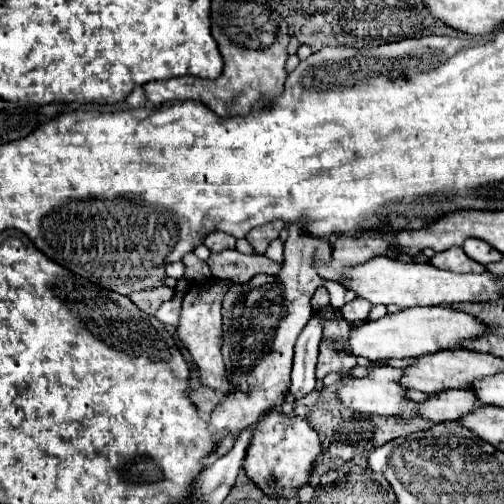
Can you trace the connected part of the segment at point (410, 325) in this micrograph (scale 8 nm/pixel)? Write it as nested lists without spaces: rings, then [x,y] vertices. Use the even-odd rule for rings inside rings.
[[[412,307],[400,313],[388,313],[378,321],[364,321],[350,329],[348,343],[334,343],[336,351],[350,353],[354,357],[366,357],[370,361],[376,359],[404,359],[404,357],[420,357],[426,353],[434,353],[448,347],[458,347],[466,339],[474,339],[482,335],[484,325],[452,307]]]

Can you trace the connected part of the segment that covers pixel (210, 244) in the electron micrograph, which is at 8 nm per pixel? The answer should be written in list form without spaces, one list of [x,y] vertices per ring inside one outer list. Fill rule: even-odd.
[[[216,231],[216,233],[210,233],[206,239],[204,239],[204,245],[212,251],[212,253],[220,253],[224,249],[232,249],[234,245],[234,239],[222,231]]]

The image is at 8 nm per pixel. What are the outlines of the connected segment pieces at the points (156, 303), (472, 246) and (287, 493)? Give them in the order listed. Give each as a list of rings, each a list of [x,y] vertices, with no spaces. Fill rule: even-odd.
[[[160,285],[160,287],[154,287],[154,289],[146,289],[146,291],[138,291],[138,293],[132,293],[130,299],[142,309],[146,311],[148,315],[154,315],[158,311],[158,307],[172,299],[174,297],[174,289],[172,287],[166,287],[166,285]]]
[[[466,239],[462,249],[466,251],[466,255],[470,255],[470,259],[474,259],[482,265],[488,265],[488,263],[502,259],[500,251],[496,251],[494,247],[490,247],[486,241],[480,241],[480,239]]]
[[[270,409],[262,415],[252,431],[252,441],[246,451],[244,471],[254,483],[272,497],[294,497],[302,485],[308,483],[314,459],[322,453],[318,433],[306,419],[288,417],[280,409]]]

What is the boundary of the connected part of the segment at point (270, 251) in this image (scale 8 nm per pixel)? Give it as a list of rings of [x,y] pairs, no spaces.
[[[278,238],[275,239],[270,243],[268,246],[265,255],[277,262],[277,263],[282,263],[283,262],[283,251],[284,251],[284,243]]]

